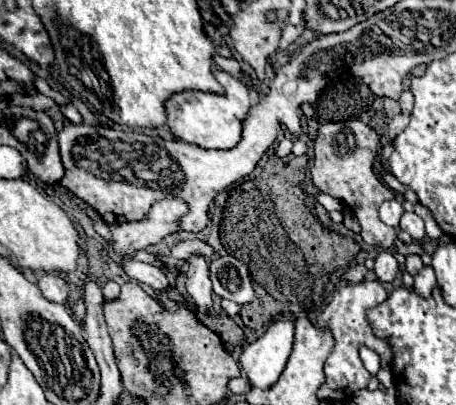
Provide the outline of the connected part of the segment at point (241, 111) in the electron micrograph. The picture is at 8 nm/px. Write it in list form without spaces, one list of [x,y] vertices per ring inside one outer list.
[[[215,71],[215,77],[225,87],[225,95],[199,91],[185,91],[173,95],[165,105],[167,125],[175,133],[175,137],[185,143],[193,143],[203,149],[233,149],[241,141],[243,119],[247,117],[247,111],[251,107],[249,87],[225,71]]]

